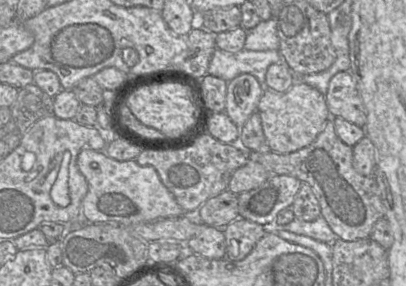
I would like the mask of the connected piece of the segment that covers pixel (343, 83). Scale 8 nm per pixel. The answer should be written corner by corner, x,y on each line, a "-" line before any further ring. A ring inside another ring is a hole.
350,71
338,72
331,78
325,98
331,117
341,117
364,128
366,109

